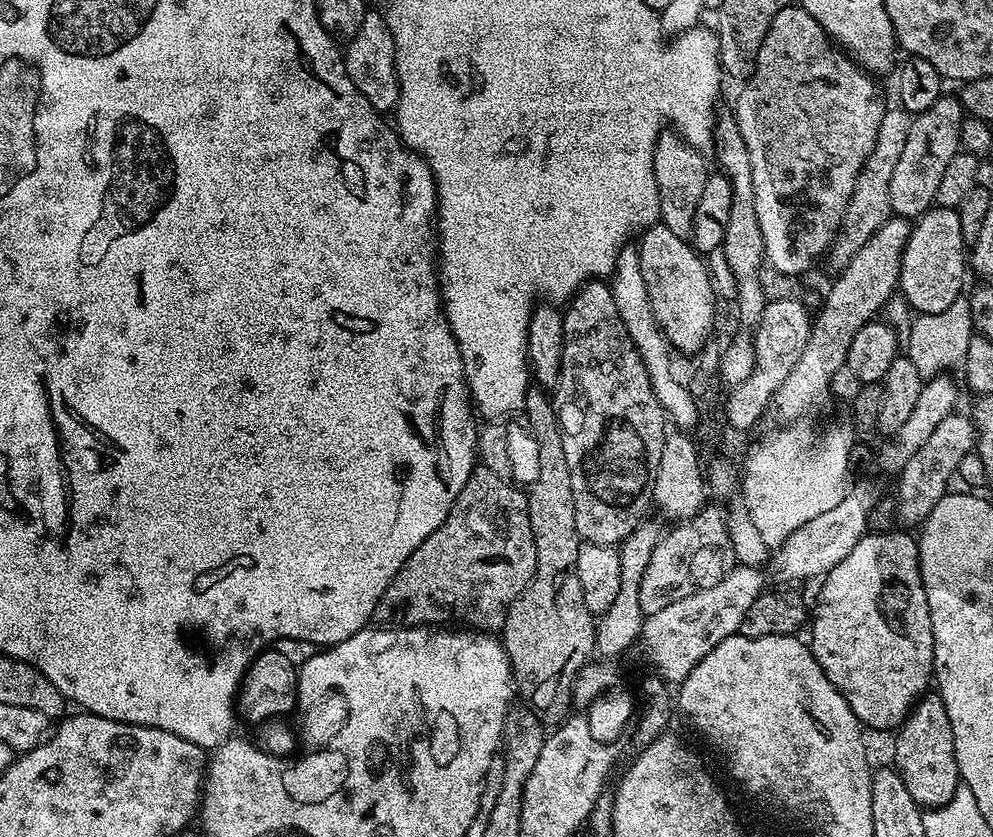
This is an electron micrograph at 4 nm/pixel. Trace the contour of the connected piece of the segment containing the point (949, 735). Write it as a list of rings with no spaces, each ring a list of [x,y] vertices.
[[[925,694],[912,706],[907,719],[898,729],[896,740],[896,761],[894,767],[900,773],[910,798],[921,809],[941,808],[954,798],[956,789],[961,787],[958,758],[954,750],[954,730],[950,726],[950,714],[938,694]]]

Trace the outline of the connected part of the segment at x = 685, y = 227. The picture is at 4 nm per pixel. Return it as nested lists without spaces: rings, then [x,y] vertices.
[[[664,131],[657,140],[654,172],[660,195],[660,220],[666,226],[670,226],[674,234],[685,238],[691,237],[695,208],[698,206],[703,184],[707,182],[710,173],[710,168],[704,165],[700,156],[703,155],[689,144],[685,144],[683,136],[675,131]]]

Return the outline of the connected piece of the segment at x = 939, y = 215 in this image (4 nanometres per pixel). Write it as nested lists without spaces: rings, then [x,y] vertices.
[[[933,206],[915,217],[901,255],[898,285],[911,311],[916,314],[940,312],[960,298],[964,292],[964,268],[966,272],[966,241],[959,211]]]

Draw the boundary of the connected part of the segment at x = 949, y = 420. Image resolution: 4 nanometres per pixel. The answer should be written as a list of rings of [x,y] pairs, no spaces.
[[[953,414],[942,418],[938,422],[934,434],[926,441],[926,446],[920,450],[908,462],[902,471],[895,477],[896,503],[895,519],[901,524],[923,525],[928,515],[934,510],[934,506],[949,491],[948,479],[953,479],[956,467],[960,459],[976,447],[976,426],[967,415]]]

